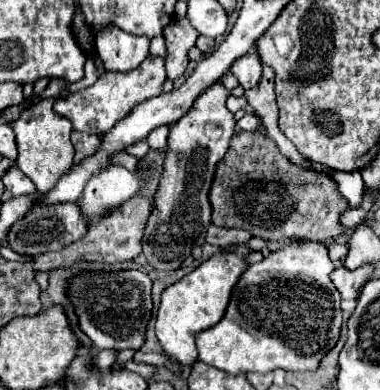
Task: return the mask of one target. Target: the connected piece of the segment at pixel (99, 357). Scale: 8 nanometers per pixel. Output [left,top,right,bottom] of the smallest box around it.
[94,349,118,369]

